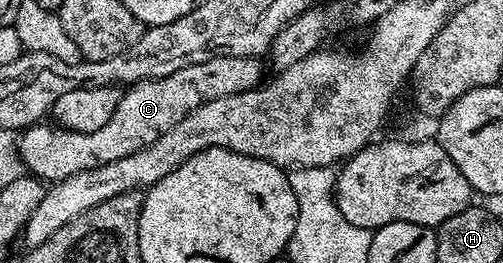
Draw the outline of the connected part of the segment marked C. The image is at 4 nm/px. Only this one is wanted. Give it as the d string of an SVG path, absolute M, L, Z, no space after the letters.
M214 57L205 59L205 63L181 67L181 71L173 71L173 75L138 81L124 92L117 111L113 111L113 119L98 131L82 133L61 129L54 123L40 123L22 130L17 137L19 159L30 176L44 183L64 181L69 175L105 167L105 163L117 163L117 159L125 159L125 155L133 155L133 151L141 151L161 139L173 123L181 123L181 119L197 111L197 107L225 95L256 88L264 80L262 64L257 57Z

